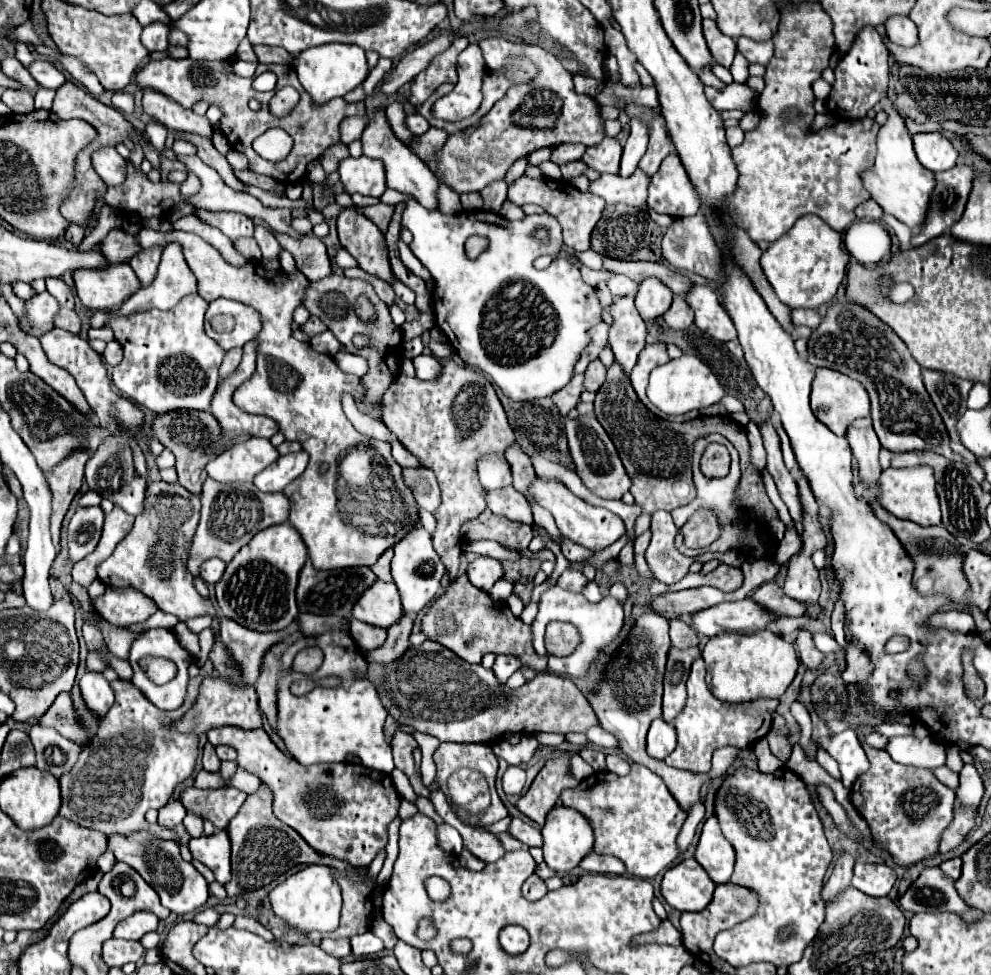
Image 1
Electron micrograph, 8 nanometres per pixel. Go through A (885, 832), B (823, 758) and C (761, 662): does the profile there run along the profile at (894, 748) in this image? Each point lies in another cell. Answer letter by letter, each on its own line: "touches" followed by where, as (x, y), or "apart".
A: touches (904, 764)
B: apart
C: apart

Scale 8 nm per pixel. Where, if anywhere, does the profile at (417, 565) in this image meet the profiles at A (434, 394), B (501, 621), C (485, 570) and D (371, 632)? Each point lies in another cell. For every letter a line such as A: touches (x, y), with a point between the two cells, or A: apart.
A: touches (437, 552)
B: touches (434, 599)
C: apart
D: apart

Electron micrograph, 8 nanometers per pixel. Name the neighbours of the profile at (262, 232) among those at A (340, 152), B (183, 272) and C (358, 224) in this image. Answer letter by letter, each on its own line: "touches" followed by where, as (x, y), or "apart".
A: apart
B: apart
C: apart

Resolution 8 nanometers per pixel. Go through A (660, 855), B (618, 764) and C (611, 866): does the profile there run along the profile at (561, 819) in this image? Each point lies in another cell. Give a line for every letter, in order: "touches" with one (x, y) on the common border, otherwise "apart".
A: touches (585, 818)
B: apart
C: touches (584, 856)

